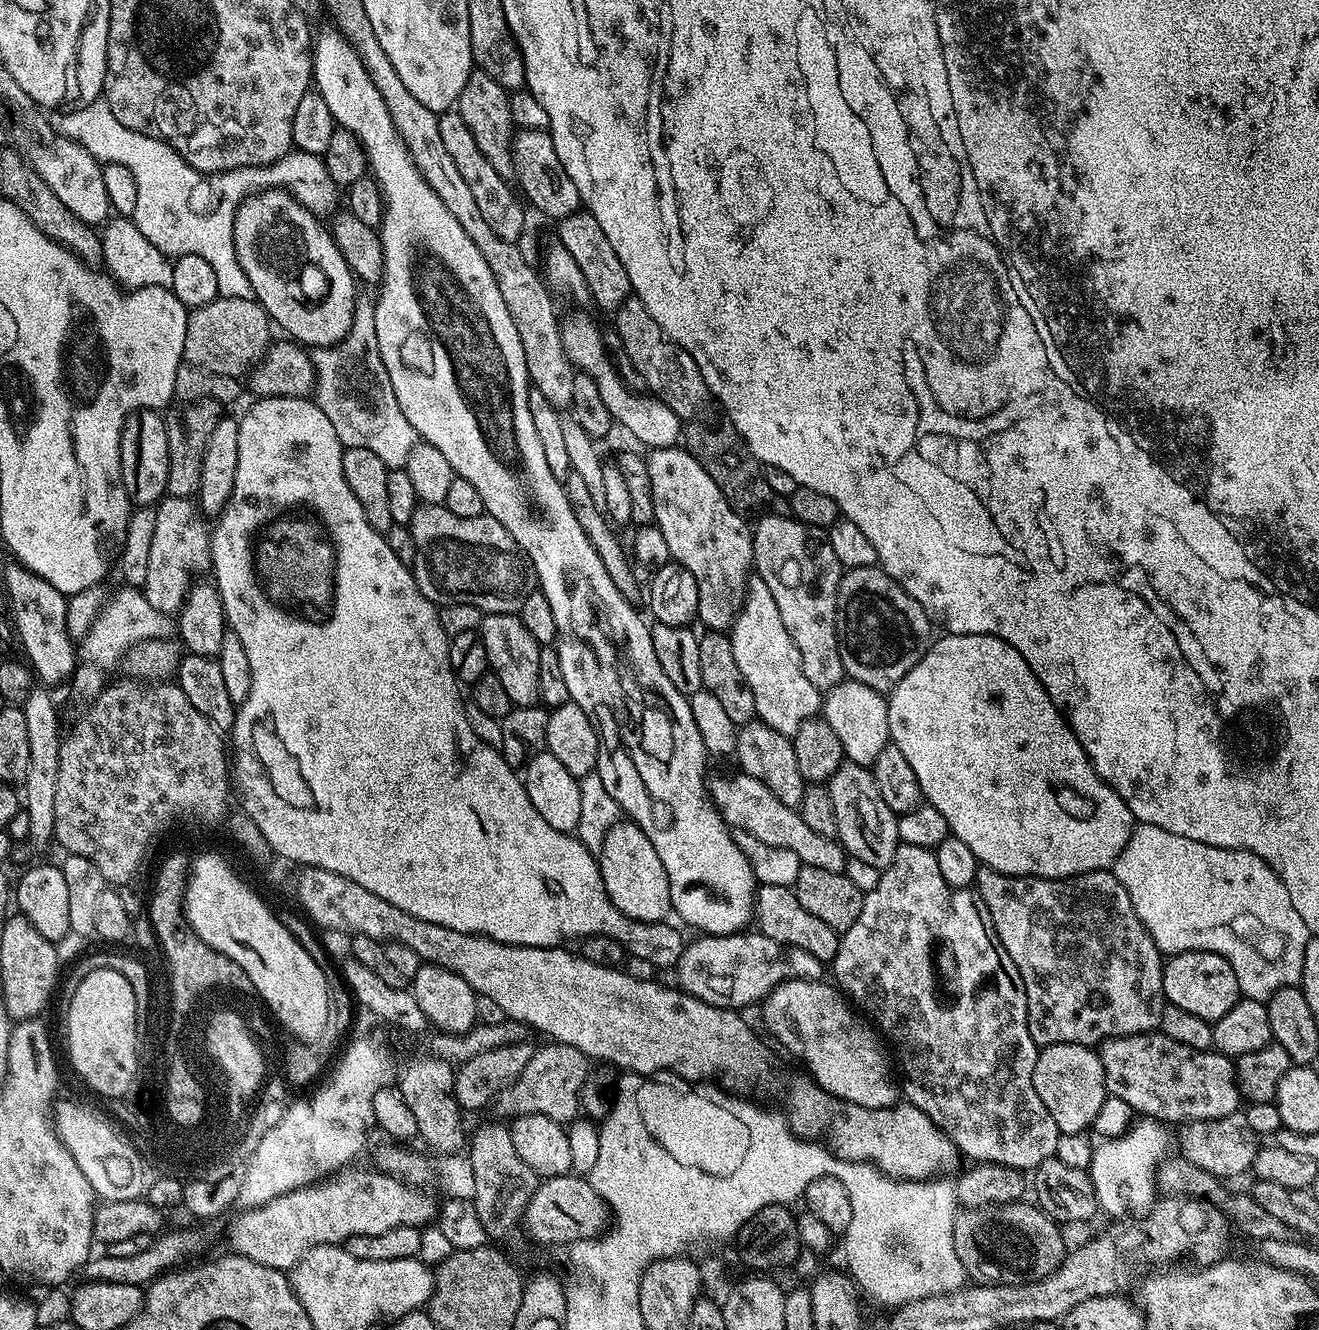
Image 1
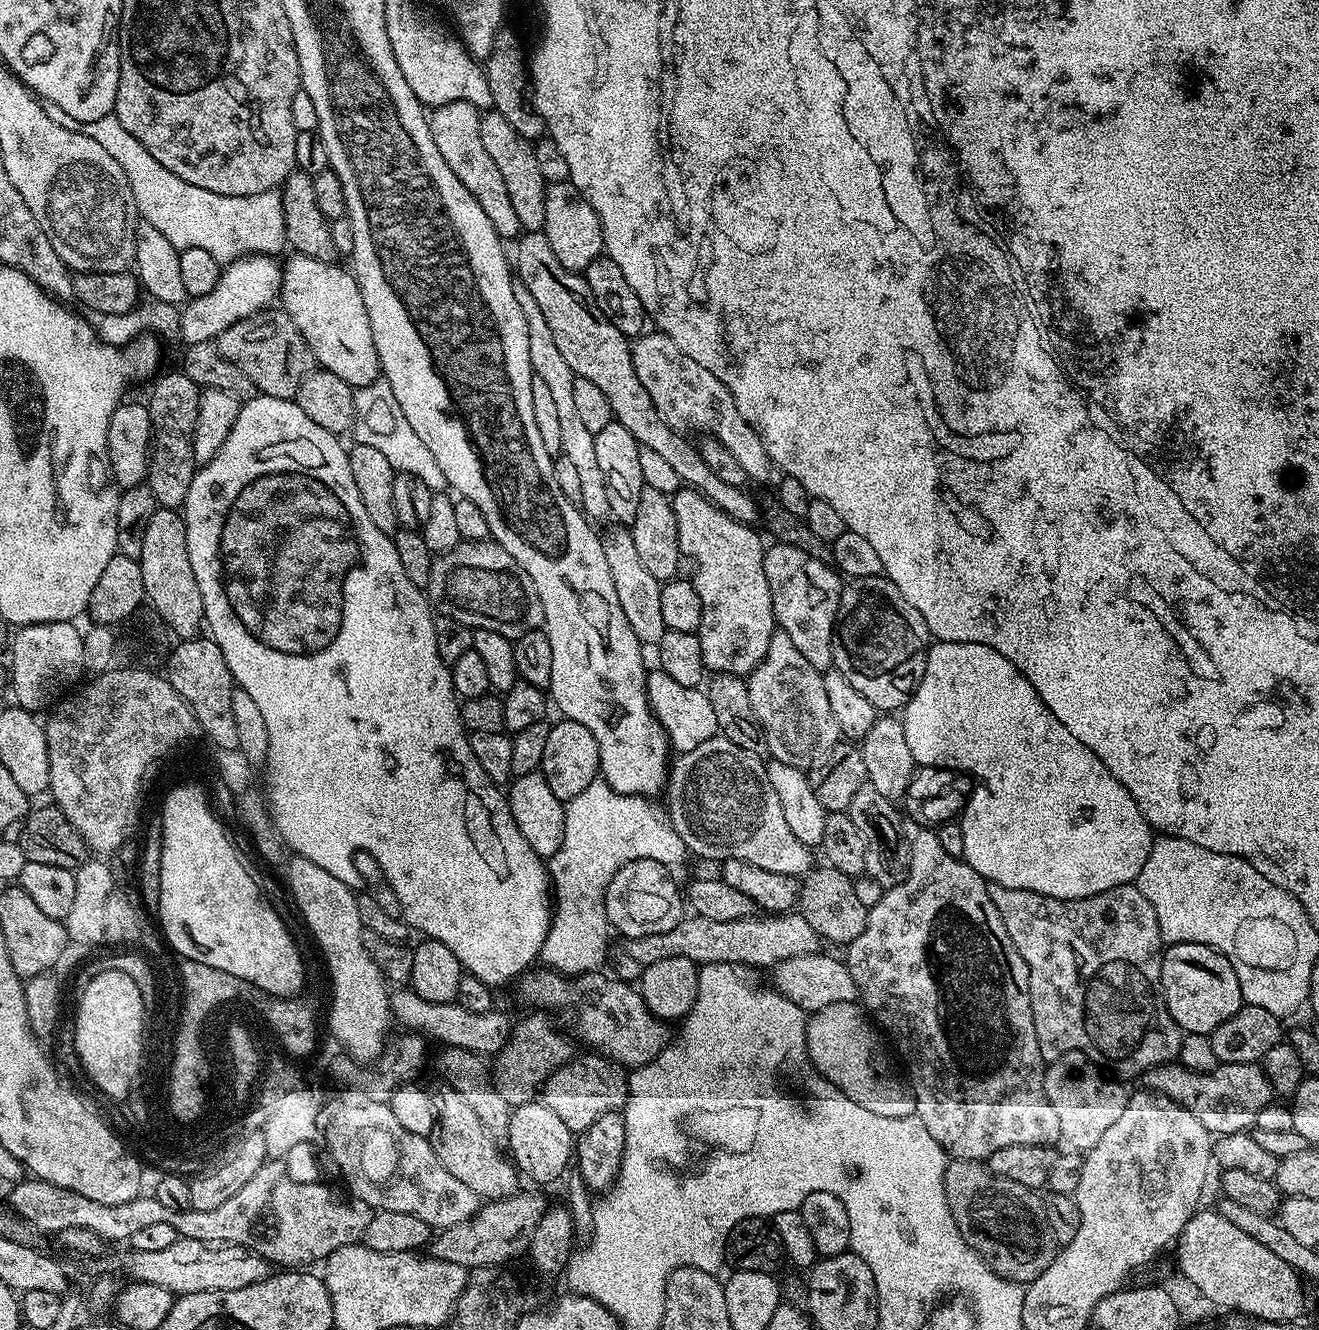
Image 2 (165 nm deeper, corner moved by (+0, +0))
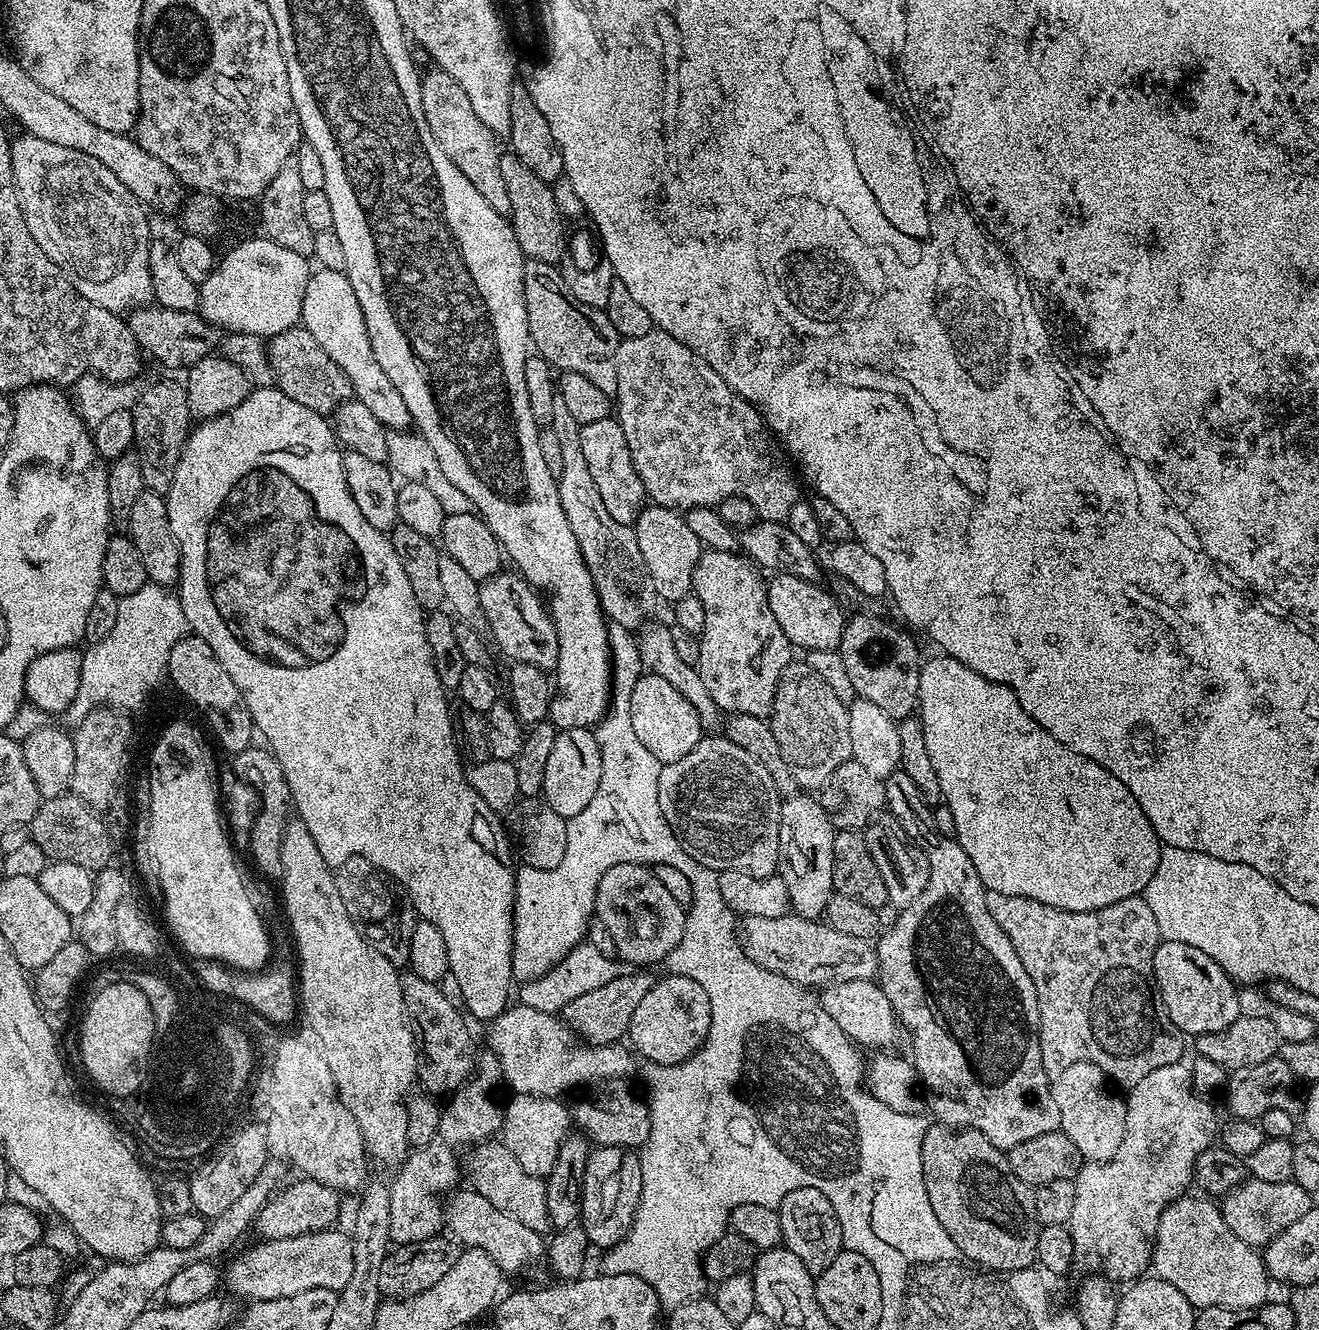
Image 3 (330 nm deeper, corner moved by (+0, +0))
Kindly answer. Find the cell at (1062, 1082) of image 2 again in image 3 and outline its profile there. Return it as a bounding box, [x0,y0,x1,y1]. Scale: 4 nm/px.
[1052,1062,1126,1162]

